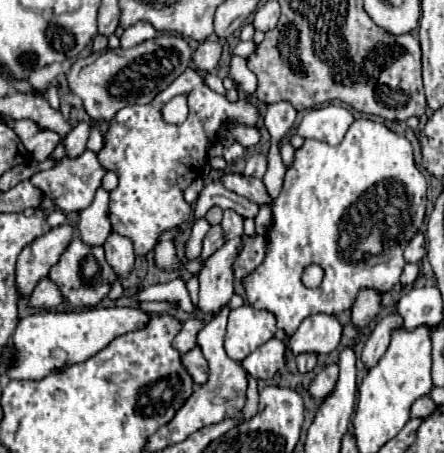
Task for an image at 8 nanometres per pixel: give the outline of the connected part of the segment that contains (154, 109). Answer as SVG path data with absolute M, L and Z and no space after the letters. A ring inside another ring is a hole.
M187 69L151 103L129 105L111 119L105 133L105 145L97 157L103 169L113 171L119 177L117 189L111 191L109 217L113 231L131 239L135 255L147 255L163 231L191 219L193 207L183 199L183 193L197 177L201 177L209 159L207 151L219 139L221 125L237 123L255 127L259 117L257 105L249 99L231 103L225 95L211 91L195 69ZM181 93L189 95L189 117L183 125L169 125L161 119L161 107Z

